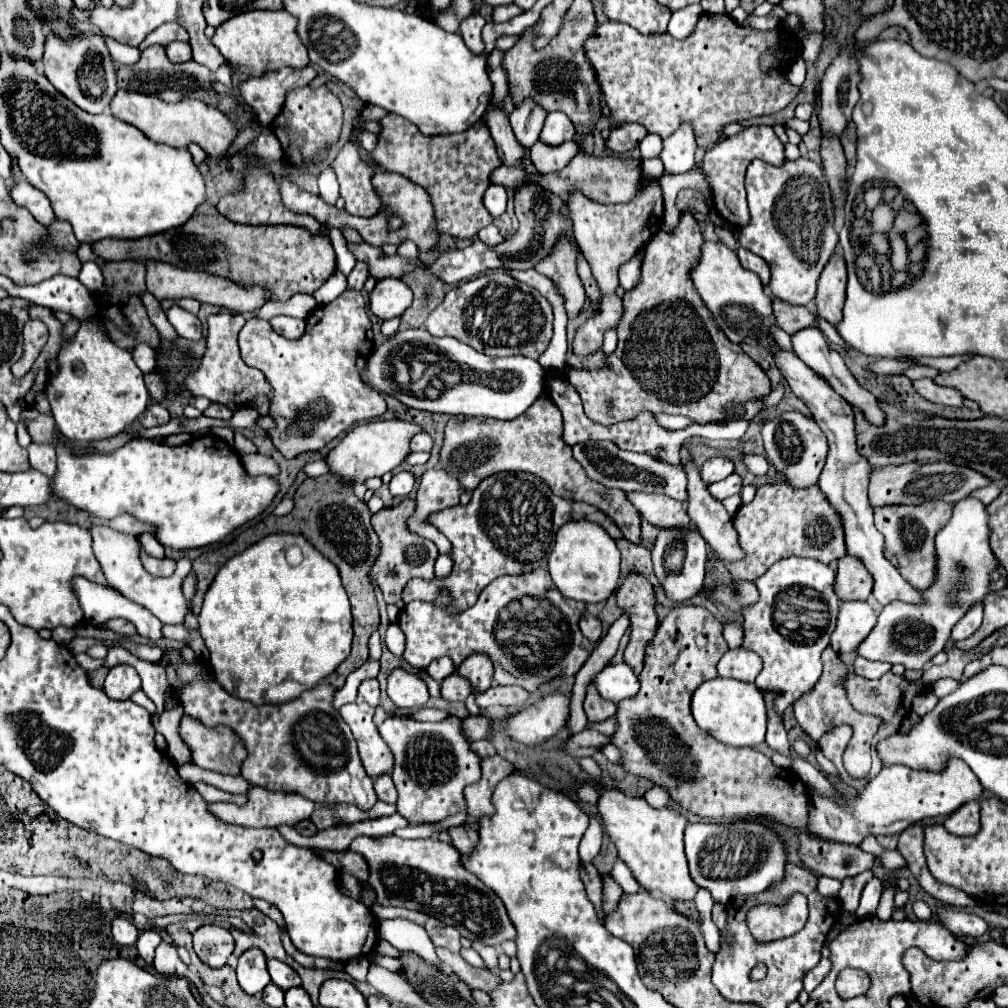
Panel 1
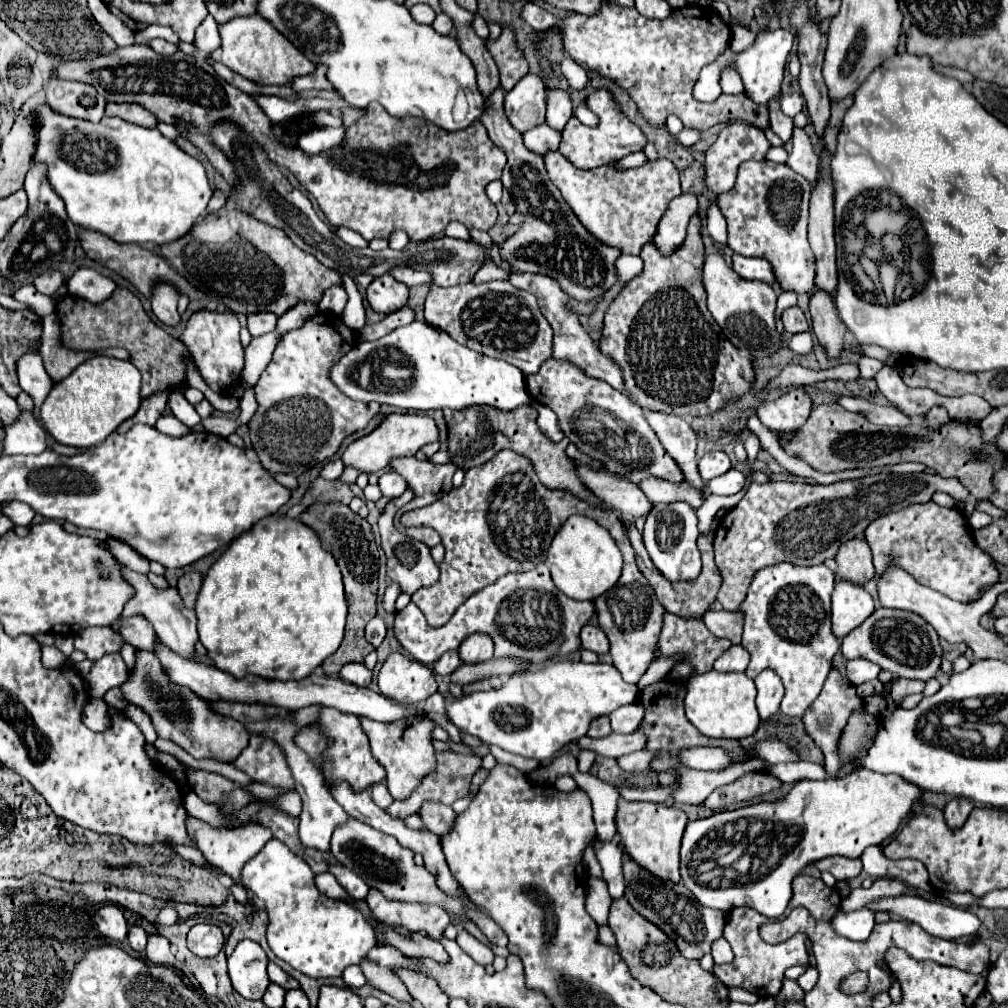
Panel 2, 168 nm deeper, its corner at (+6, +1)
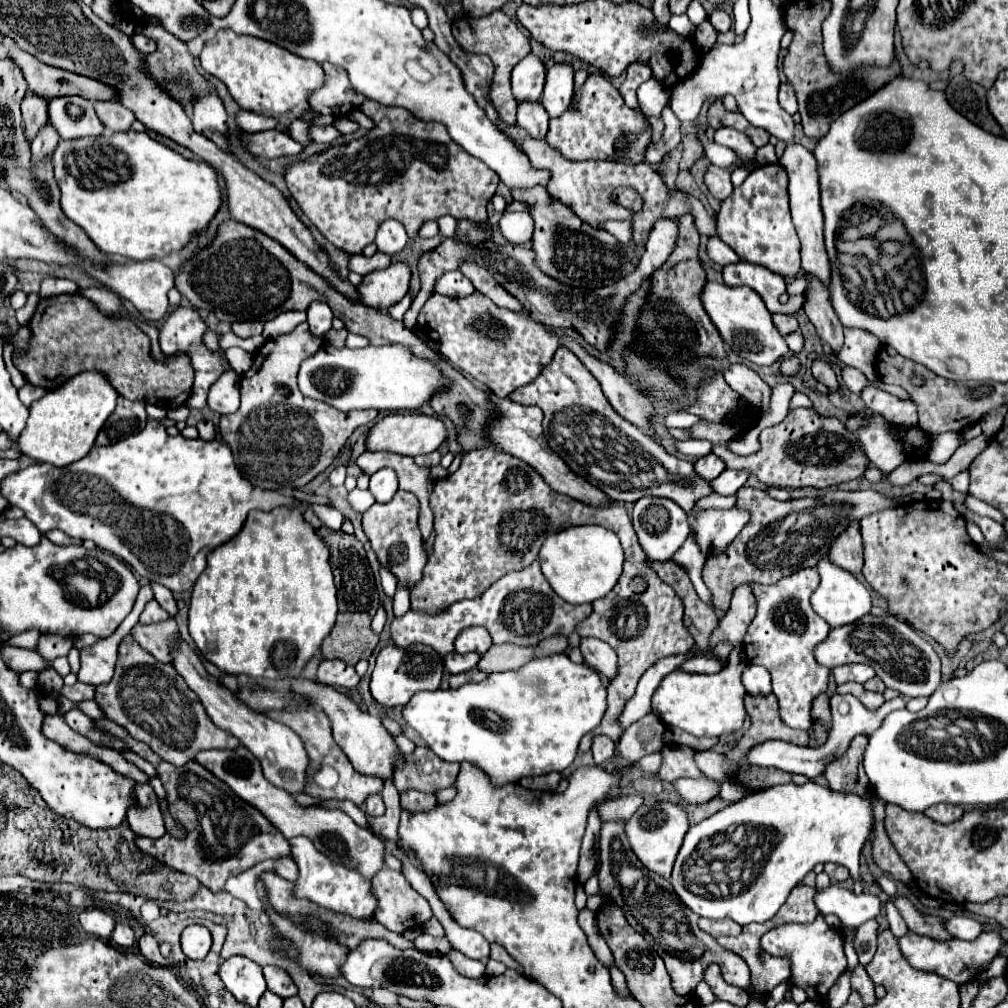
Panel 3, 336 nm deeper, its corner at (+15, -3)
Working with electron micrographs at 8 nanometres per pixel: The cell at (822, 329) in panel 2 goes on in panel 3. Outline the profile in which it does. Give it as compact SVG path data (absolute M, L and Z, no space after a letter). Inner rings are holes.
M823 360L813 362L813 376L817 382L823 382L829 388L829 392L841 390L841 384L837 382L837 378L835 378L835 374L827 362L823 362Z

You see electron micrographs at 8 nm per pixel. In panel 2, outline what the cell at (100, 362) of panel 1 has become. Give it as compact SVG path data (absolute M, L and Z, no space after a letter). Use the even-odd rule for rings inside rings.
M104 354L84 360L68 378L56 382L40 408L40 418L48 434L66 446L92 448L102 444L124 420L140 408L142 378L132 362Z

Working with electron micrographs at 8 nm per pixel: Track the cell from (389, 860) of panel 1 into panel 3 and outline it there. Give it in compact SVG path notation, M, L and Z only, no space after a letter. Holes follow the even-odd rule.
M239 744L233 750L205 750L205 752L199 752L195 760L203 768L209 768L209 772L213 772L219 780L229 784L229 788L233 788L233 792L237 792L237 796L241 796L241 800L245 800L247 804L253 804L257 810L261 810L263 816L275 828L279 828L279 832L287 840L295 838L295 836L307 836L319 852L327 854L331 860L337 858L347 868L361 872L367 880L371 880L375 876L375 872L381 870L385 846L369 830L357 826L341 810L329 810L329 808L321 808L321 806L305 808L305 806L297 804L293 794L289 794L289 792L273 786L269 780L265 780L259 760L245 746Z

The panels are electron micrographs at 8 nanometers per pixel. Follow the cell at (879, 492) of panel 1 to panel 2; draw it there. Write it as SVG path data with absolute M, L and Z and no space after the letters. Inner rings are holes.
M880 472L856 480L840 480L834 484L806 482L752 482L738 506L726 512L716 528L714 552L716 566L722 574L718 600L724 610L734 612L746 598L750 580L760 568L790 562L798 566L822 564L834 558L840 544L862 534L866 526L882 514L898 512L910 504L926 504L936 492L946 492L956 500L966 500L970 492L958 480L942 478L936 472L892 474Z

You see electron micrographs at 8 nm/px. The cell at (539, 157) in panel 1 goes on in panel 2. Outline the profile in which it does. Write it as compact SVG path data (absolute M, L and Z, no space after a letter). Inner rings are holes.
M540 124L524 134L524 144L530 148L530 152L544 156L546 152L554 152L560 146L560 134L552 130L548 124Z

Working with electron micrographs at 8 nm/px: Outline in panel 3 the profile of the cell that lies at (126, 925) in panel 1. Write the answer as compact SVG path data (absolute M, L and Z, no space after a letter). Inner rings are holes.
M99 908L83 910L79 914L79 922L81 922L85 932L89 932L91 936L103 938L103 940L111 938L111 932L113 932L113 926L115 926L115 920L111 918L111 914L105 912L105 910L99 910Z

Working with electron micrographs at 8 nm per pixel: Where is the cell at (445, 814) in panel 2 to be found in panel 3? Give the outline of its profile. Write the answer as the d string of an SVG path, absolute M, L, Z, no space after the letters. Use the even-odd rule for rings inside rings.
M405 790L405 792L399 792L399 794L401 794L401 806L409 812L423 812L423 810L435 808L435 804L437 804L435 794L429 794L429 792Z

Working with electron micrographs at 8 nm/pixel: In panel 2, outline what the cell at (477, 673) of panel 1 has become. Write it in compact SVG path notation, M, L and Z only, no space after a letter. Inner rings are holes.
M472 634L458 648L458 654L462 656L464 664L480 664L482 660L490 660L492 652L494 644L486 634Z

